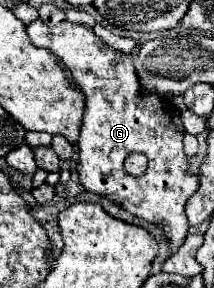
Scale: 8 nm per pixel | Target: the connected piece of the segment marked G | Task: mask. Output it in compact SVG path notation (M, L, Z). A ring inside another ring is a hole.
M38 19L26 25L26 33L32 45L48 49L72 71L76 85L86 95L84 123L78 139L80 157L76 163L80 183L88 191L120 203L126 211L162 225L174 253L190 229L184 205L198 189L198 179L188 173L188 159L182 149L184 125L180 121L180 111L172 101L168 105L166 99L156 99L156 95L144 99L140 95L132 55L108 47L90 27L70 21L48 27ZM130 153L144 153L148 157L148 169L142 177L126 173L124 159Z

